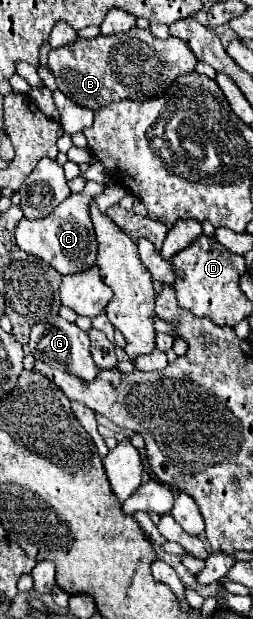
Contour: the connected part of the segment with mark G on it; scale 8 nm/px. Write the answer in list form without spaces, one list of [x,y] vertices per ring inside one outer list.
[[[60,316],[52,322],[38,322],[30,332],[30,352],[38,362],[50,364],[58,370],[64,370],[68,374],[76,374],[84,382],[92,382],[96,378],[96,372],[100,370],[90,356],[90,338],[86,332],[82,332],[76,324],[70,324],[62,320]]]

